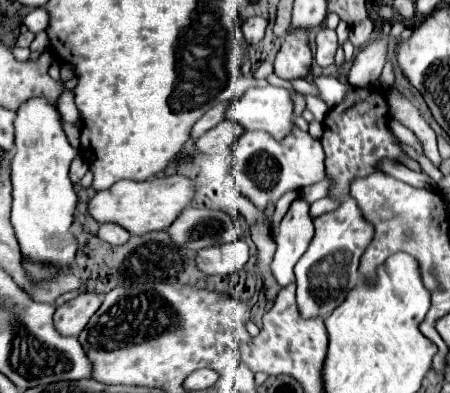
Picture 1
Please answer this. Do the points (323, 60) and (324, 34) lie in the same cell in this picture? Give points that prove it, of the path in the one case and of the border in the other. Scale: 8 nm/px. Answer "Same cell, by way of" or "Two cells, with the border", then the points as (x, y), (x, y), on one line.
Same cell, by way of (324, 47)

